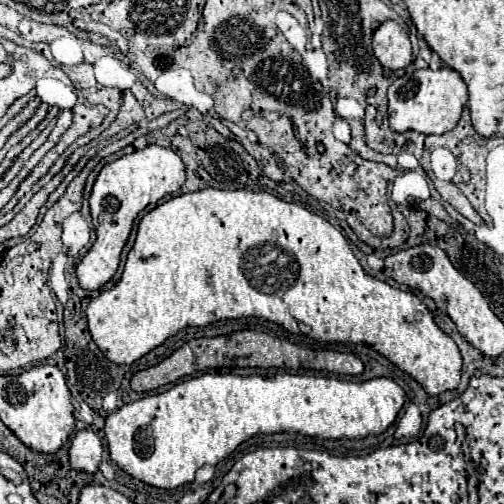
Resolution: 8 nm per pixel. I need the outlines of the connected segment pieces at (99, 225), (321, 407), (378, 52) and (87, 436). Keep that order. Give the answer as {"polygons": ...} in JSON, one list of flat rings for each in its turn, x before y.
{"polygons":[[[150,144,144,150,136,150,128,156,122,156,100,170,88,200,92,222,96,226,96,242,82,258,82,262,76,266,76,278,80,288,98,290,116,274,122,248,128,242,136,216,146,206,156,204,164,196,170,196,176,190,180,190,184,180,186,174,182,158,172,148,162,148,156,144]],[[202,374,184,380,170,390,146,396,132,404,124,404,120,410,106,418,106,440,110,458,124,468,126,474,164,490,178,488,194,482,194,474,200,466,216,466,228,454,232,454,244,440,256,434,274,434,294,430,314,438,366,438,370,434,382,434,398,416,406,402,406,392,390,378,374,378,368,382,350,382,328,376,302,376,302,374,278,374,278,376,234,376,234,374]],[[386,20,378,26,372,38,372,50,378,62,390,70,406,68,412,62,408,34,394,20]],[[80,430,70,444,70,466,82,472,96,472,102,460,102,442,96,432]]]}

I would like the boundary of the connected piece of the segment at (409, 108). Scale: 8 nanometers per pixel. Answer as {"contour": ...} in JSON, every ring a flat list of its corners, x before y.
{"contour":[[452,68,416,70,404,74,388,88,390,128,396,132,416,130,422,134,444,134,458,124,466,104,468,104,468,88,456,70]]}

